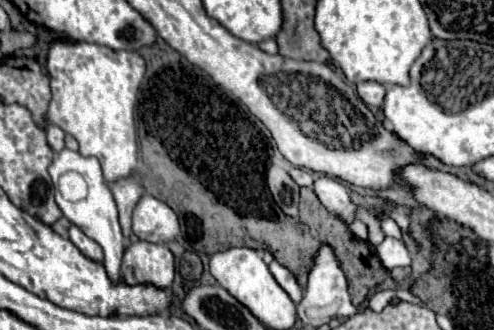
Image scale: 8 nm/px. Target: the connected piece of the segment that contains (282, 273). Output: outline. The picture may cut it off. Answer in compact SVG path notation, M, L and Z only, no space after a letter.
M273 260L273 262L269 264L269 270L271 270L271 274L275 276L277 284L289 294L289 298L291 298L295 304L299 304L301 298L303 298L303 288L299 286L295 274L293 274L291 270L287 270L285 266L281 266L277 260Z

